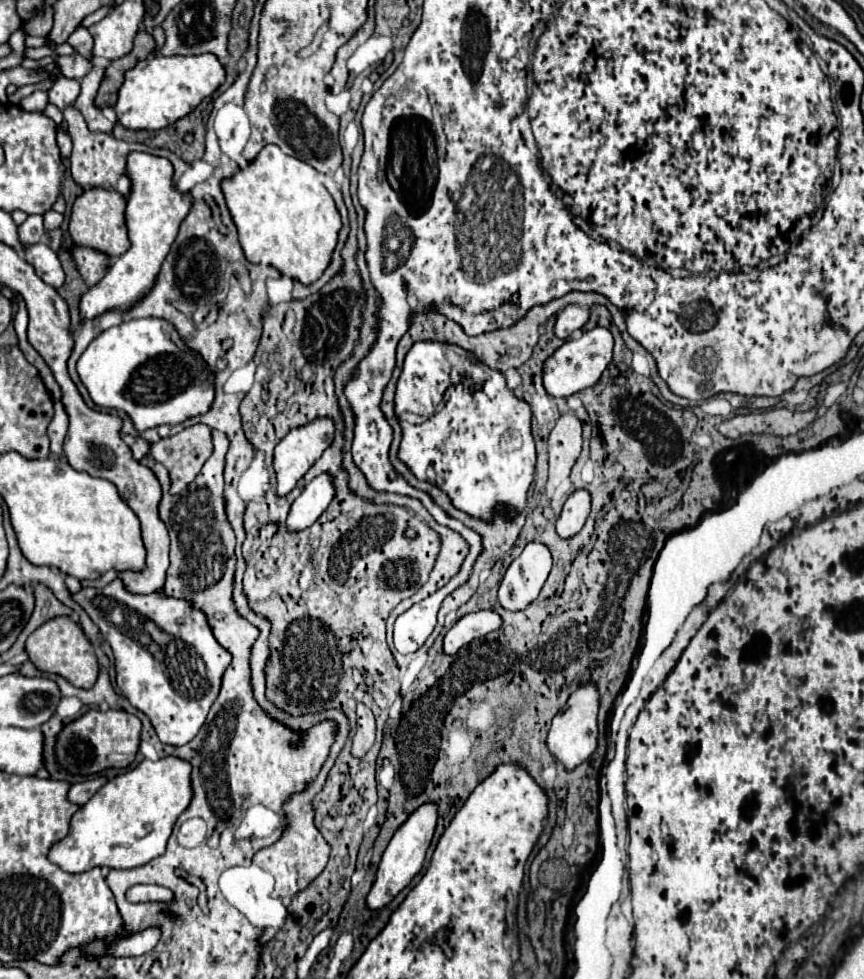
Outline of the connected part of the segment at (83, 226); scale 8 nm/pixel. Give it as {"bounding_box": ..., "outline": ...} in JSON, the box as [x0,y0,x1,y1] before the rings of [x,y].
{"bounding_box":[69,188,131,258],"outline":[[[107,188],[85,190],[73,204],[69,234],[75,246],[89,246],[93,250],[107,254],[109,258],[117,258],[125,254],[131,246],[127,238],[127,226],[125,226],[125,198],[119,192]]]}

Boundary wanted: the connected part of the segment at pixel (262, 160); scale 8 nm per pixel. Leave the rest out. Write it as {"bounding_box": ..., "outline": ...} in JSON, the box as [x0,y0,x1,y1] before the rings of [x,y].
{"bounding_box":[221,144,341,284],"outline":[[[267,144],[247,168],[225,178],[221,190],[249,262],[275,266],[281,274],[303,284],[313,284],[323,274],[337,244],[341,216],[313,166]]]}

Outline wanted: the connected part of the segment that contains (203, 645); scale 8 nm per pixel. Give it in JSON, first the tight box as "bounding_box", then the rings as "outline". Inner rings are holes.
{"bounding_box":[71,578,231,746],"outline":[[[115,578],[105,588],[81,588],[79,592],[73,592],[71,598],[89,614],[89,618],[99,626],[103,638],[113,648],[117,686],[121,688],[121,694],[127,696],[131,706],[149,716],[159,740],[171,746],[191,742],[203,726],[205,716],[219,694],[221,676],[231,662],[231,654],[217,644],[205,614],[189,606],[185,600],[165,598],[161,592],[149,596],[129,594],[123,588],[121,578]]]}

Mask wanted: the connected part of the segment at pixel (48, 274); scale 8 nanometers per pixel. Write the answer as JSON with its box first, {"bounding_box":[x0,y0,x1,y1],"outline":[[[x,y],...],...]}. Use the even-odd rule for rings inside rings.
{"bounding_box":[25,242,63,288],"outline":[[[37,242],[25,248],[25,260],[35,268],[37,276],[53,288],[63,284],[63,268],[57,254],[45,242]]]}

